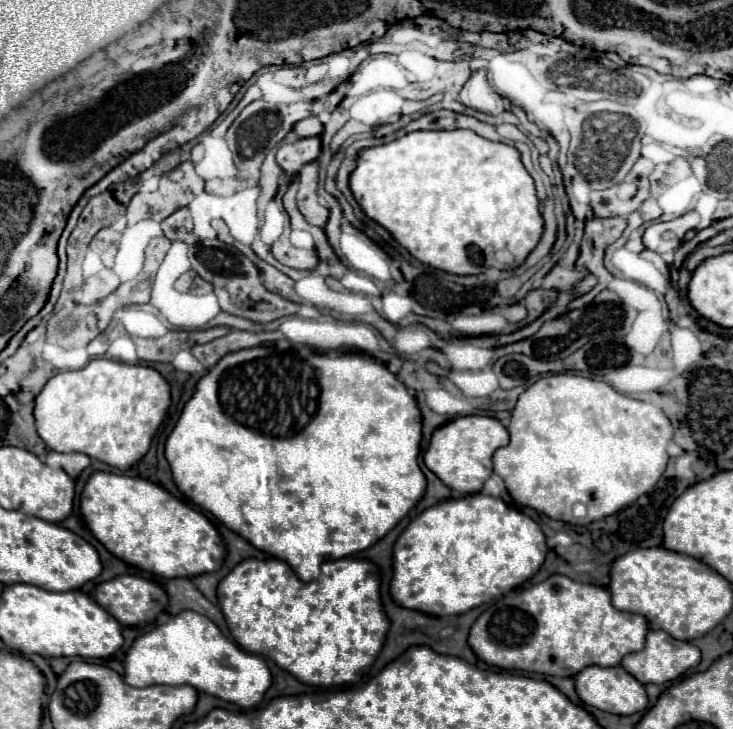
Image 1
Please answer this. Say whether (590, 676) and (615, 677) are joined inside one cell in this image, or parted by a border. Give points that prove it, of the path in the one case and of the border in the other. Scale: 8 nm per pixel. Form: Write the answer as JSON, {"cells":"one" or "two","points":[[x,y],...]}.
{"cells":"one","points":[[602,676]]}

